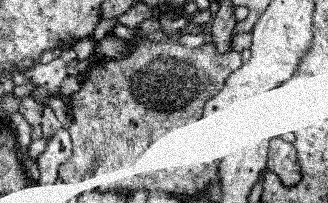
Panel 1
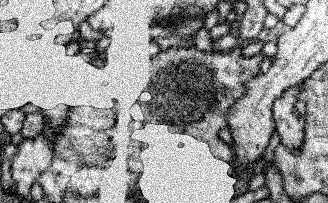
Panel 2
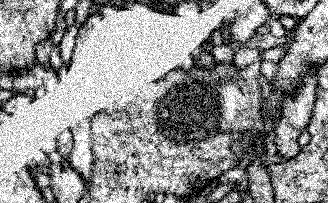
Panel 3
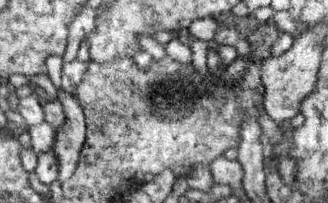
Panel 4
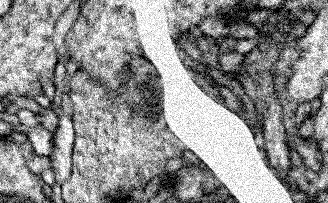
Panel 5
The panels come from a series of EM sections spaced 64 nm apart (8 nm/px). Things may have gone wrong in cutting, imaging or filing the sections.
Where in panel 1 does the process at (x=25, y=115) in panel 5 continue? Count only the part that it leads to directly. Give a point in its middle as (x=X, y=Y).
(x=32, y=110)

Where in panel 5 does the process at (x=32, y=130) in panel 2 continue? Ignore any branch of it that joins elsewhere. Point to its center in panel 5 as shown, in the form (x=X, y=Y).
(x=49, y=117)

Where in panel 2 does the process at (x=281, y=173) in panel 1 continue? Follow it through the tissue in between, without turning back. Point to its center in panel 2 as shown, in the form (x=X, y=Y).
(x=289, y=124)

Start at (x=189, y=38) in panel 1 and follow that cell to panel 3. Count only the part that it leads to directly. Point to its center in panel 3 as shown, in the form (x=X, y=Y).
(x=222, y=54)

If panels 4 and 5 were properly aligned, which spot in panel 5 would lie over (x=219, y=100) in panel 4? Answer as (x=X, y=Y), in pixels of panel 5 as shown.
(x=240, y=91)

